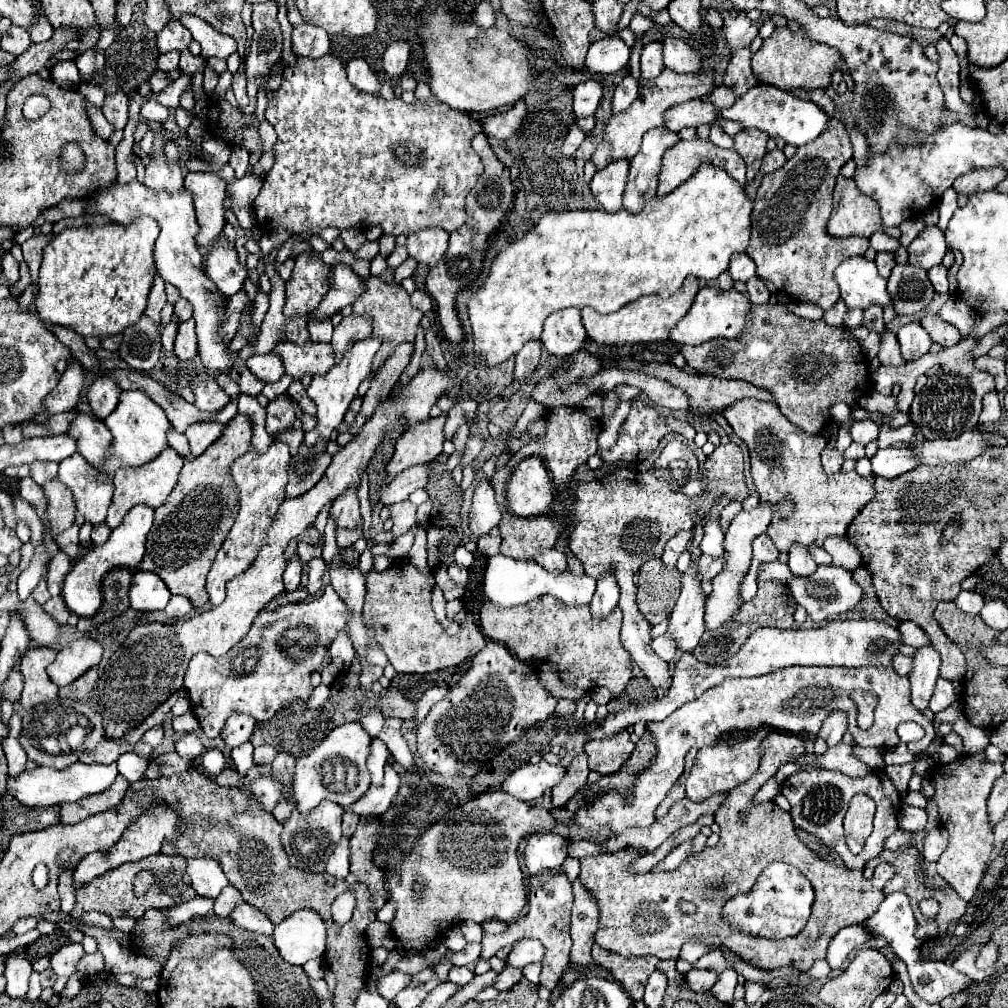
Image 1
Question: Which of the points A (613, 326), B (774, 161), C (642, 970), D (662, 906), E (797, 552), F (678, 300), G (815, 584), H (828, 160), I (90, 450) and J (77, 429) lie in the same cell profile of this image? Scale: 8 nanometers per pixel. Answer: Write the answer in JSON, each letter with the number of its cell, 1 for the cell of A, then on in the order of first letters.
{"A":1,"B":2,"C":3,"D":4,"E":5,"F":1,"G":6,"H":7,"I":8,"J":8}

